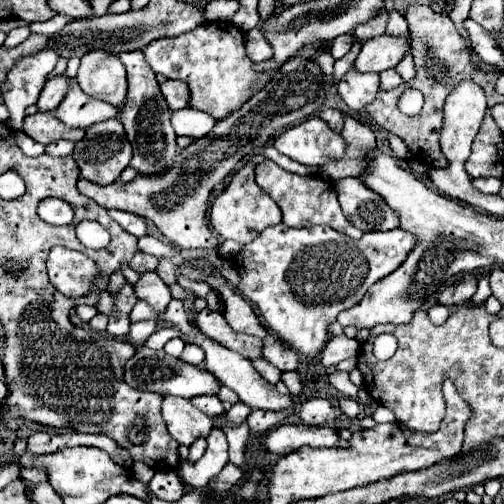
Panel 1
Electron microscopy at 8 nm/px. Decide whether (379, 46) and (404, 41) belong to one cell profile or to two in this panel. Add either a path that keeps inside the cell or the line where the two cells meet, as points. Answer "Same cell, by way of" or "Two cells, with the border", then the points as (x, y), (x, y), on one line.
Same cell, by way of (391, 43)

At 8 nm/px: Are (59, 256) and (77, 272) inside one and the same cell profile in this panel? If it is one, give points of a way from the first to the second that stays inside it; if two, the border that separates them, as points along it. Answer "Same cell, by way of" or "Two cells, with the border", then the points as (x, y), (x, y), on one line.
Same cell, by way of (69, 266)

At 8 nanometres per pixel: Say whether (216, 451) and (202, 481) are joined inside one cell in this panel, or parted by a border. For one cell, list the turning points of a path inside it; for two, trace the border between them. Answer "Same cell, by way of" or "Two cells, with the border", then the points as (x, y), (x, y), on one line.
Same cell, by way of (203, 473)

